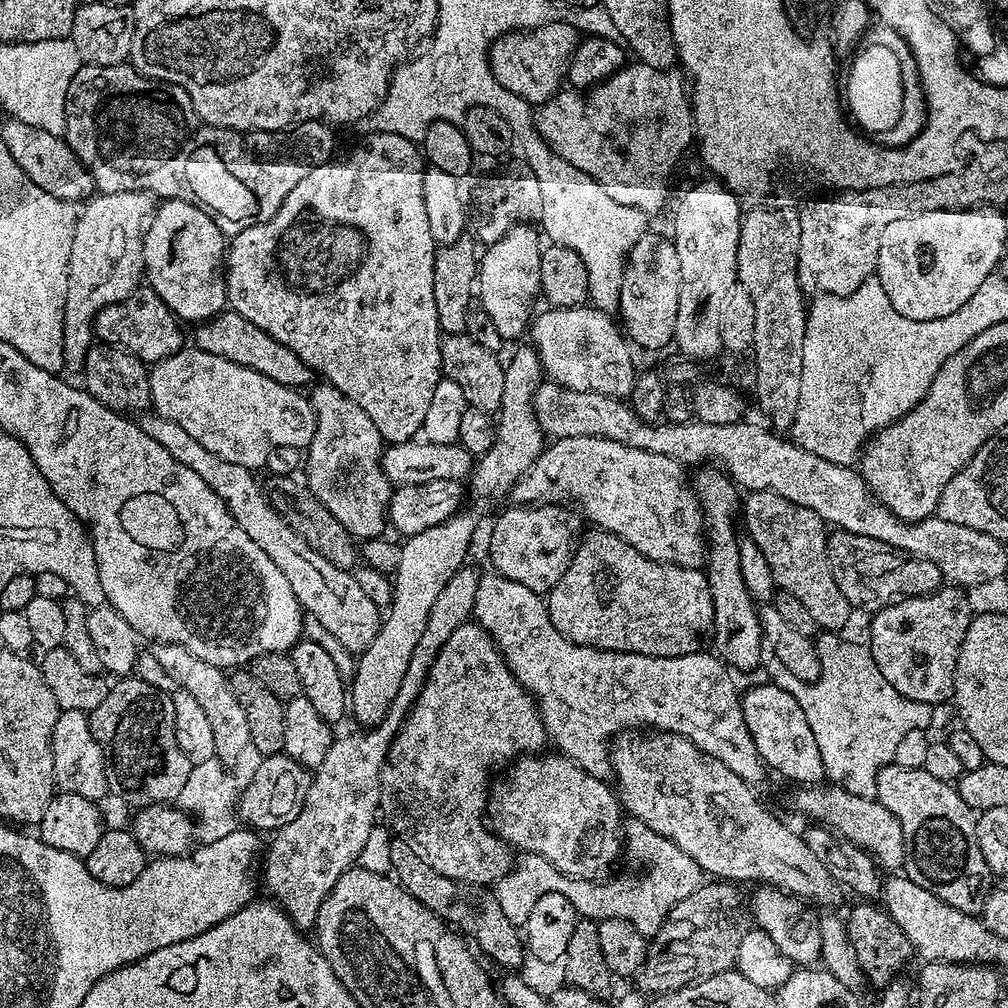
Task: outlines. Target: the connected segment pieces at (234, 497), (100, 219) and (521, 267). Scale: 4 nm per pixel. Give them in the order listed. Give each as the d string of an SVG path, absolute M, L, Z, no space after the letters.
M148 414L139 421L139 425L154 442L166 446L166 450L170 450L172 457L182 462L182 466L194 470L202 486L206 486L210 494L214 494L228 507L238 526L242 526L250 542L254 542L258 554L262 554L262 558L266 558L266 562L274 566L282 582L290 586L290 594L294 594L294 602L298 602L302 620L321 627L333 639L333 643L339 645L343 655L347 656L349 661L355 666L363 665L372 655L373 648L376 647L380 635L384 632L384 617L381 609L366 598L362 598L362 594L358 594L358 590L346 579L343 571L327 568L322 562L306 555L283 529L277 527L261 511L254 496L252 501L251 494L244 489L245 477L232 470L230 466L222 466L222 462L214 462L210 454L202 454L198 442L194 442L194 438L190 438L190 434L186 434L186 430L178 426L178 422L170 422L161 416Z
M119 192L118 194L96 194L83 205L84 213L81 211L76 217L74 226L74 242L70 242L70 262L68 263L68 277L66 278L66 302L64 303L64 368L67 371L79 373L84 366L84 355L94 346L94 321L103 308L111 308L120 300L130 298L141 287L144 276L144 254L142 245L144 232L150 226L152 215L158 207L157 201L144 192Z
M535 231L512 232L491 241L492 245L479 253L474 274L474 307L486 318L486 326L497 334L511 333L533 315L534 278L542 259L540 242Z

